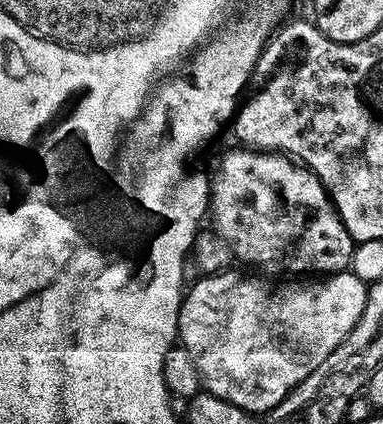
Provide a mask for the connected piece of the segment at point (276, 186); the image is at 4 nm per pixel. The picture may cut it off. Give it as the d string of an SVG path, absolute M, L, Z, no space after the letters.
M234 148L219 162L215 174L211 178L211 205L209 207L210 217L215 217L213 229L225 240L229 240L229 248L233 248L236 259L240 263L248 262L251 266L260 266L263 270L284 270L287 274L311 274L307 276L330 276L333 274L342 274L351 265L351 258L355 255L356 242L351 239L345 224L340 220L339 213L331 202L331 197L327 195L327 189L323 187L319 178L311 173L306 166L298 161L292 160L286 154L278 152L260 152L258 150L249 150L246 148Z

